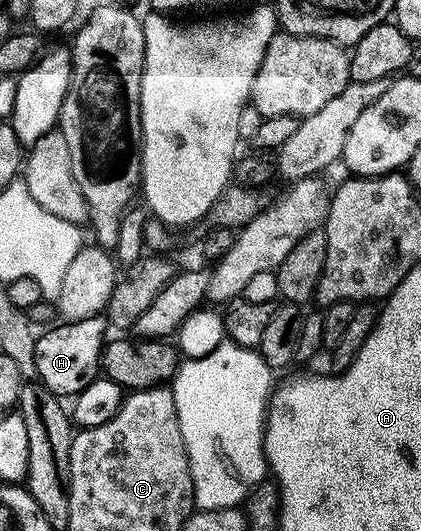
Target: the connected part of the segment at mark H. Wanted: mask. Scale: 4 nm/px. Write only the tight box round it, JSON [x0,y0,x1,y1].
[35,315,107,399]

